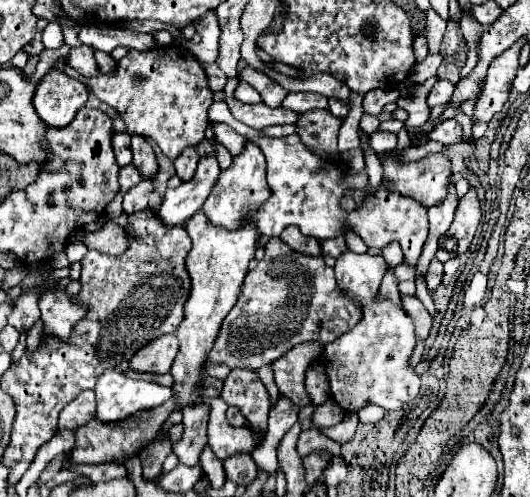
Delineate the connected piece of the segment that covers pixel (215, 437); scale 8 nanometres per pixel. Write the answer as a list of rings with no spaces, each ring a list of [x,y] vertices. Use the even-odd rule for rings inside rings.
[[[216,397],[210,399],[210,419],[208,419],[208,437],[210,449],[214,455],[224,461],[236,453],[252,453],[256,449],[256,439],[250,427],[232,427],[226,421],[228,405]]]

